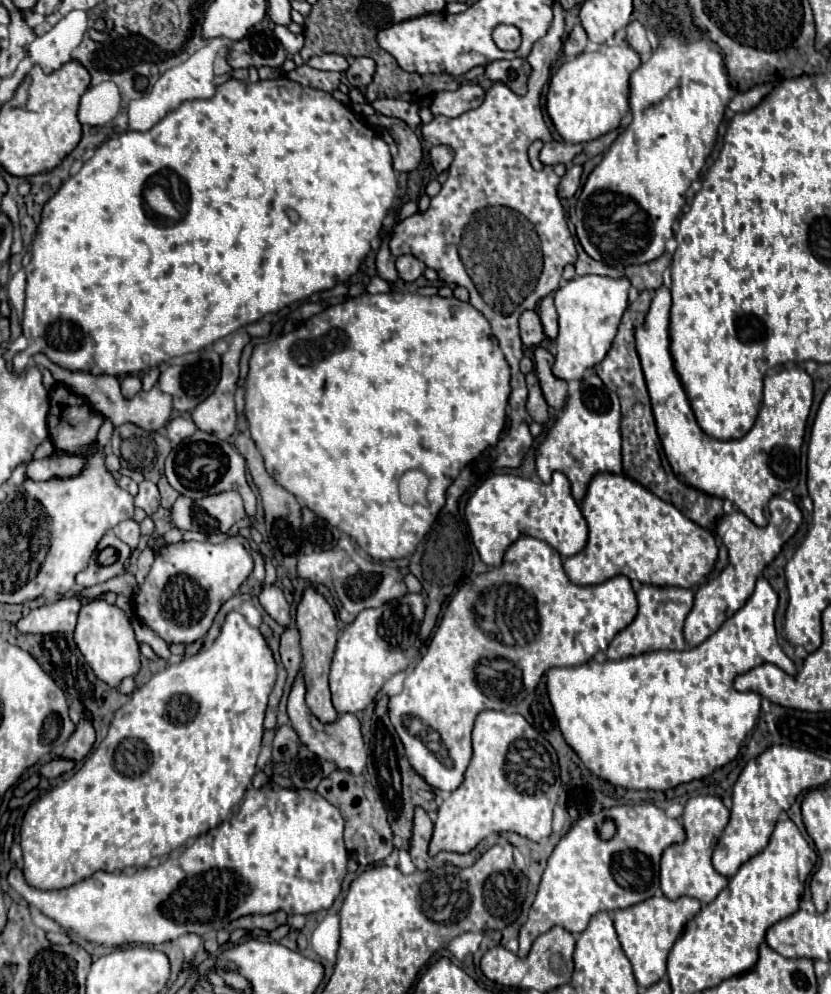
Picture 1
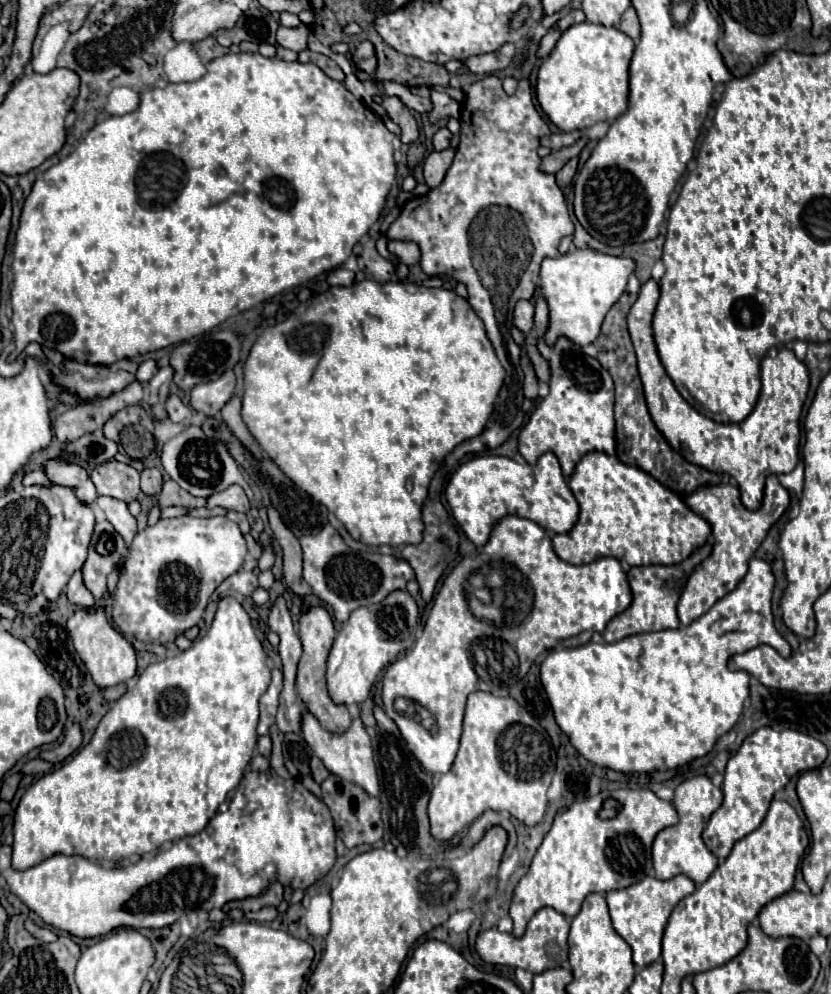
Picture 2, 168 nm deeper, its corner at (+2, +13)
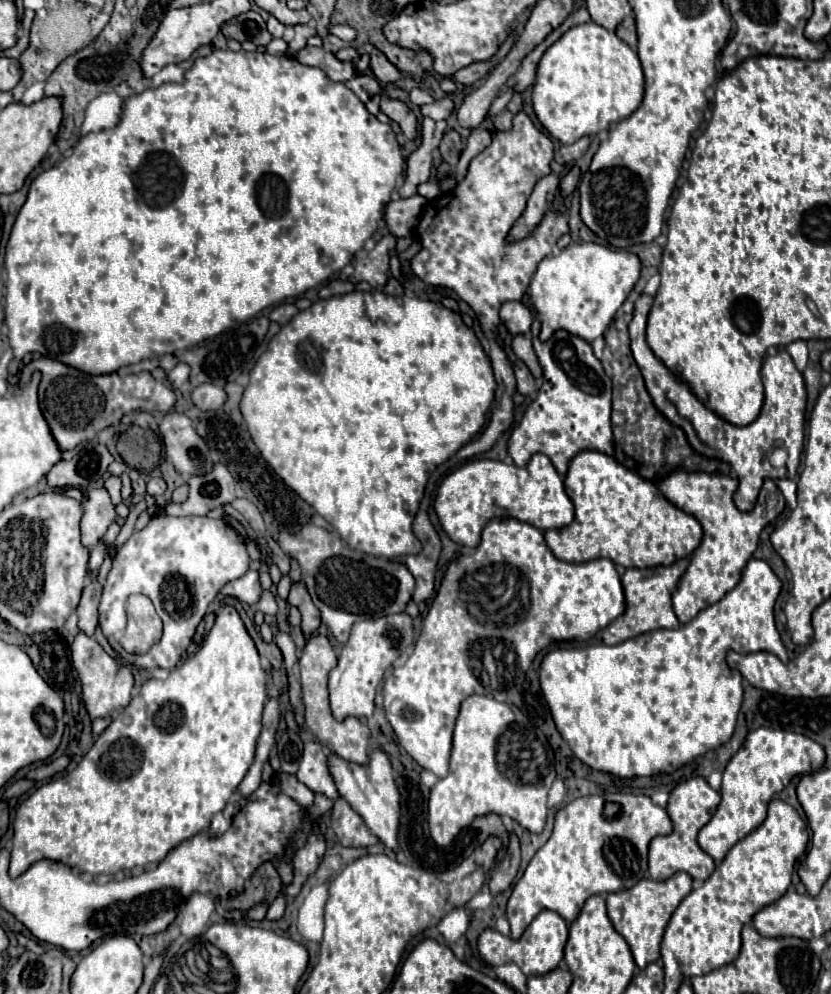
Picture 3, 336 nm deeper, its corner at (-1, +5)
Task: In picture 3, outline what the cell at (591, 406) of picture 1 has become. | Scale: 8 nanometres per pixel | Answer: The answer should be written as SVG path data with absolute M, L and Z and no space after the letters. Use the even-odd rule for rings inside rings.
M557 331L545 343L535 337L533 347L543 367L543 385L509 437L509 455L515 465L523 467L535 453L543 453L553 461L557 473L565 477L571 459L585 449L613 455L611 379L593 355L591 345L567 331Z

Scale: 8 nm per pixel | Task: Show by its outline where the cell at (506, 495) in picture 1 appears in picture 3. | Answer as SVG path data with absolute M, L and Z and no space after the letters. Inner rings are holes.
M543 453L533 455L527 467L489 459L477 459L459 467L443 479L437 491L435 511L445 533L455 543L471 549L479 545L479 529L483 529L491 517L515 517L535 525L541 531L563 529L575 519L575 507L565 493L563 479L551 465L551 459Z

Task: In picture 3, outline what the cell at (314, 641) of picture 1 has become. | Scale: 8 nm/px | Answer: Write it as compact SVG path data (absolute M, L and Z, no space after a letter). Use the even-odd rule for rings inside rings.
M311 635L305 643L303 655L299 659L301 667L301 685L303 685L303 705L305 705L305 725L307 729L333 753L341 755L353 763L367 763L369 751L369 729L357 717L347 717L345 721L337 721L329 709L329 693L327 693L327 673L337 665L337 655L331 641L325 635Z

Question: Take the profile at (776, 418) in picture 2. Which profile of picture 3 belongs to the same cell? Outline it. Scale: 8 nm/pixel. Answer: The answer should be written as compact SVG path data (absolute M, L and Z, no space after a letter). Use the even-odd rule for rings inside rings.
M643 293L635 303L633 321L629 323L631 351L641 369L641 375L645 379L645 387L647 387L655 407L663 413L663 417L685 431L685 437L695 453L709 457L709 459L725 461L733 467L733 471L737 473L737 479L739 479L739 489L735 493L735 505L739 511L751 511L755 507L759 489L767 477L779 479L779 477L795 477L797 475L797 469L801 463L803 427L805 427L805 401L807 401L805 379L785 349L779 349L777 355L767 355L763 361L763 369L761 369L765 396L761 415L745 427L731 425L731 423L723 421L721 417L717 417L713 411L709 411L691 393L691 389L687 385L677 383L673 373L653 355L653 351L649 349L647 339L645 339L647 317L649 317L651 305L653 305L653 297ZM775 447L783 447L789 453L785 469L775 469L769 465L769 453Z

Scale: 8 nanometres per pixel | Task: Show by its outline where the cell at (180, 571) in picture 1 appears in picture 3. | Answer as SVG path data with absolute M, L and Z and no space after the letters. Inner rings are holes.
M153 517L145 529L133 531L113 559L99 605L101 629L125 663L147 671L157 667L171 671L189 647L191 637L215 595L223 585L245 575L247 569L249 553L245 541L227 521L209 517ZM131 593L147 595L153 601L157 615L163 619L161 641L143 655L127 653L117 641L117 635L121 635L125 625L125 603Z

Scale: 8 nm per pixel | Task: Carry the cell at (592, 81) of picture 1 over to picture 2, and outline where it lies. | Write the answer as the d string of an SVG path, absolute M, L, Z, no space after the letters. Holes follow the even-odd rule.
M588 21L568 27L538 71L536 99L542 111L560 131L614 121L628 109L628 67L632 53L634 41L614 27L606 29Z

